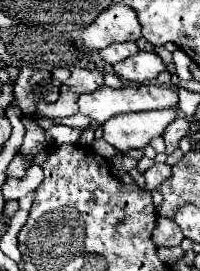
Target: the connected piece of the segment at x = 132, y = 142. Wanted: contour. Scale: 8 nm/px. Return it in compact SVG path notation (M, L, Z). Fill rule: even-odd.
M166 107L156 111L140 111L140 113L124 113L108 119L104 129L104 139L120 151L142 149L150 139L164 133L164 129L178 119L180 107Z

